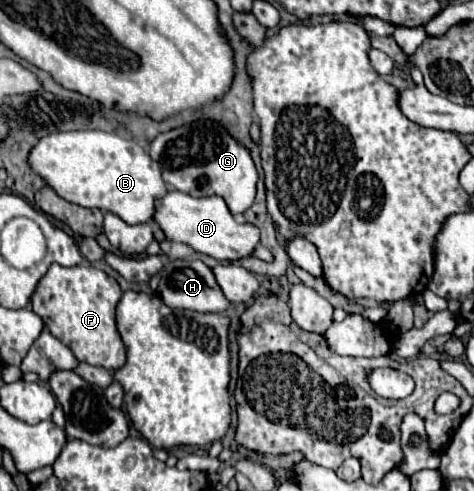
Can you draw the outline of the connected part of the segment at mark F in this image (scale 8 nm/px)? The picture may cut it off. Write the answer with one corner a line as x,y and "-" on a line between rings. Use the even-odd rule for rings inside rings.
53,263
39,281
31,297
31,307
43,319
47,329
63,341
79,361
117,371
127,361
127,349
115,323
115,309
121,295
119,283
91,265
61,267

